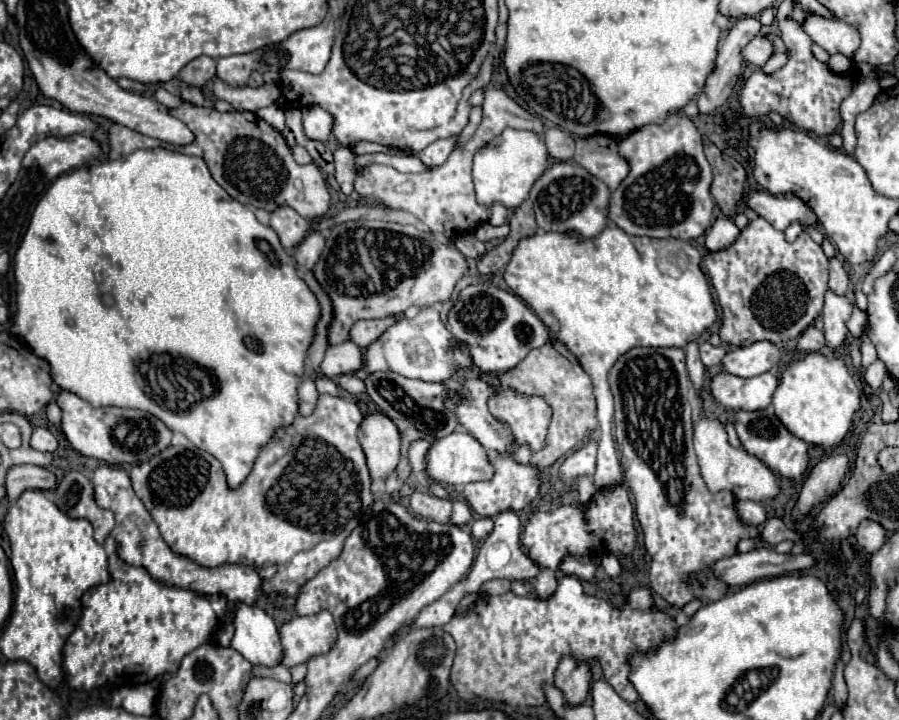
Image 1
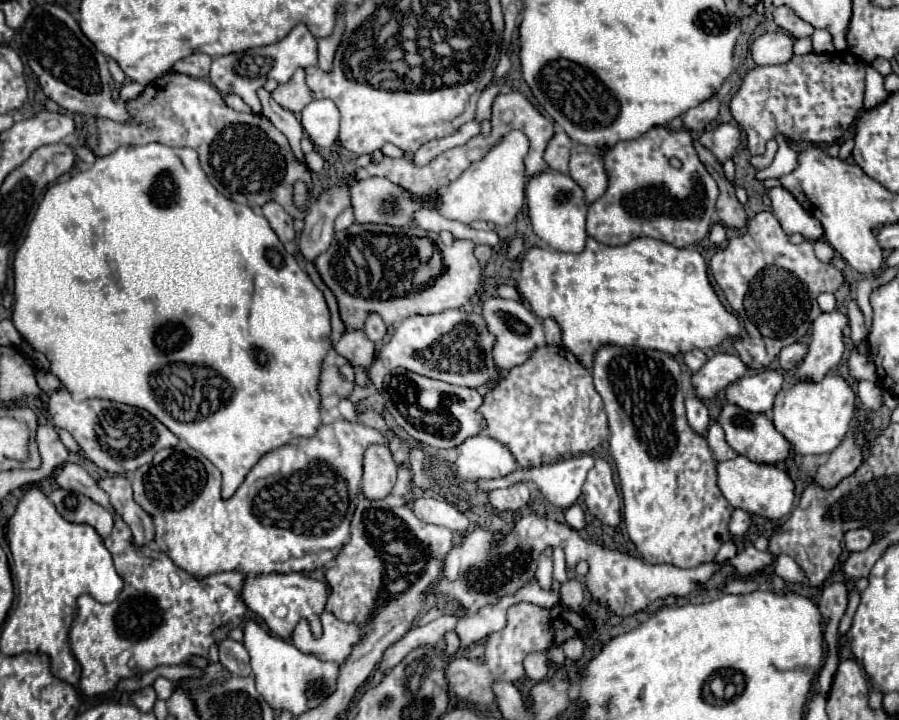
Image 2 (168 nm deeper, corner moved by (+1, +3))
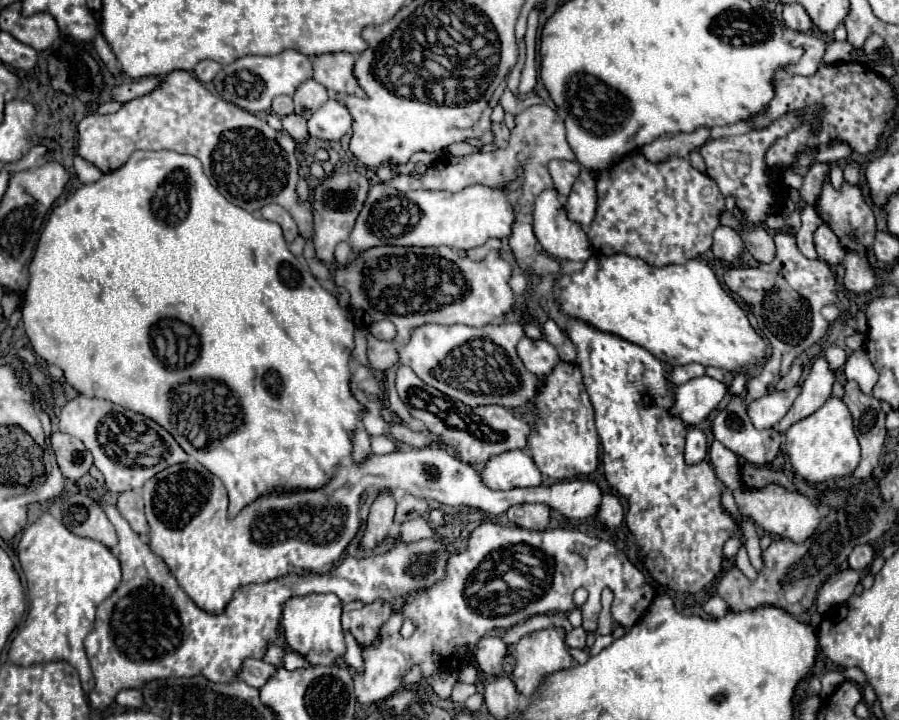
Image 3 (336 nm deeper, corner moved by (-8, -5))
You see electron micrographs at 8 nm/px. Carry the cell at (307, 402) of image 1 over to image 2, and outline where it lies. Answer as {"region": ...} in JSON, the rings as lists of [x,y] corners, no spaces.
{"region":[[[325,366],[321,370],[319,376],[319,386],[317,386],[319,394],[321,394],[321,410],[331,410],[333,406],[339,404],[341,398],[351,396],[353,392],[353,384],[343,380],[339,376],[339,370],[335,366]]]}

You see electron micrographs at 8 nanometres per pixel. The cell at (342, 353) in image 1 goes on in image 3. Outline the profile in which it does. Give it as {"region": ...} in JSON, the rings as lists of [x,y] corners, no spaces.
{"region":[[[368,336],[368,360],[372,368],[376,370],[388,370],[398,362],[398,350],[392,342],[376,340],[374,336]]]}

